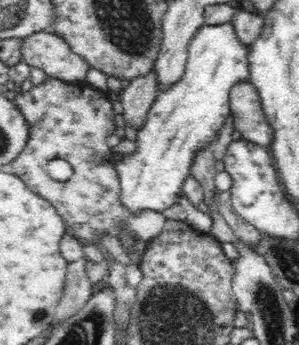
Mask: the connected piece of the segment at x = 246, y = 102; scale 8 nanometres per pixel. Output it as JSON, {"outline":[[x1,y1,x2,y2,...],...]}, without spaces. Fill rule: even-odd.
{"outline":[[239,81,237,85,233,85,228,105,233,116,234,128,242,134,242,138,269,148,274,130,261,108,260,96,255,85,250,81]]}

